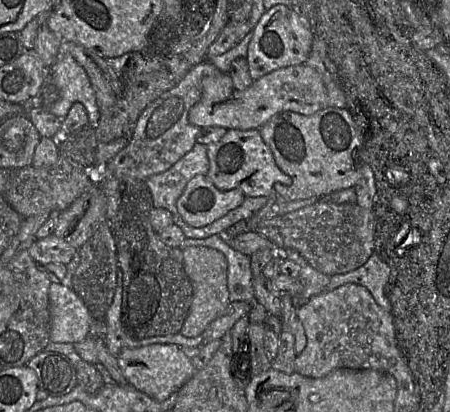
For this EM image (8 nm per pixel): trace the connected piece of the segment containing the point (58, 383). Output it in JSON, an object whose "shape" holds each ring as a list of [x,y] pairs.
{"shape":[[[40,352],[26,365],[37,375],[38,388],[48,396],[61,396],[77,385],[76,371],[72,362],[57,352]]]}

